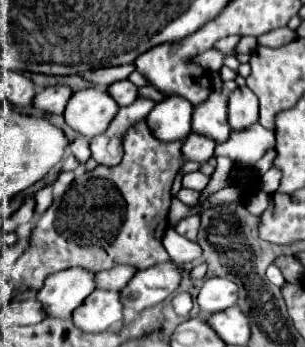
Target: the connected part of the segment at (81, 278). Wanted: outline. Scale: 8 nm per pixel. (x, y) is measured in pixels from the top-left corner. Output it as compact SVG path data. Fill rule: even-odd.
M69 268L47 278L37 292L37 300L45 300L45 314L49 318L69 318L71 312L95 290L93 272L85 268Z

